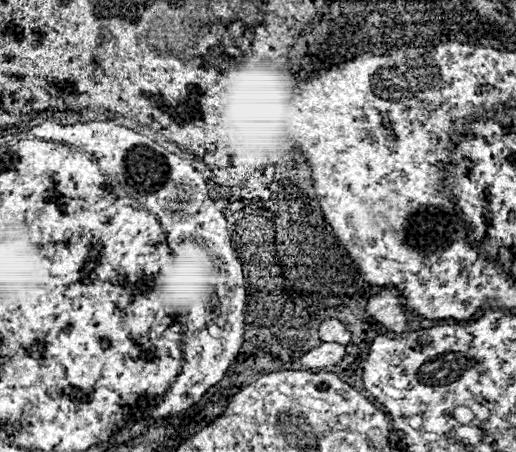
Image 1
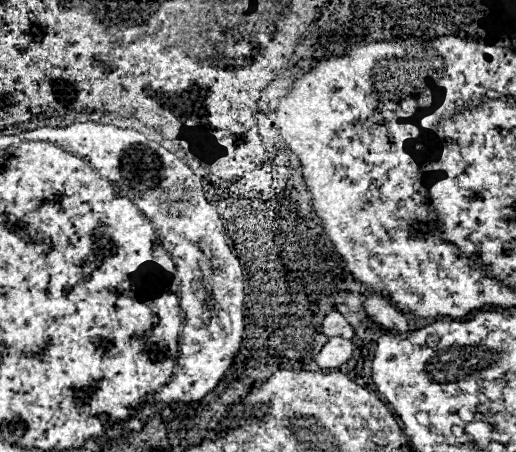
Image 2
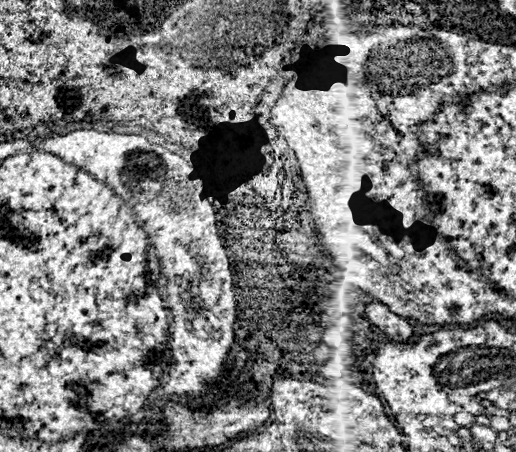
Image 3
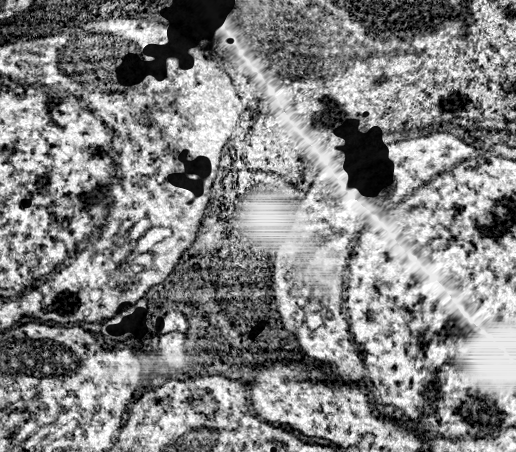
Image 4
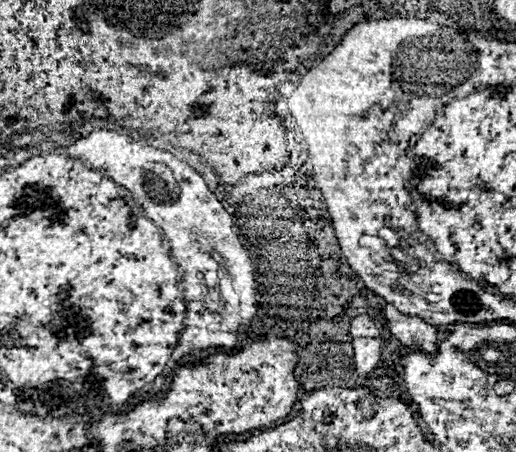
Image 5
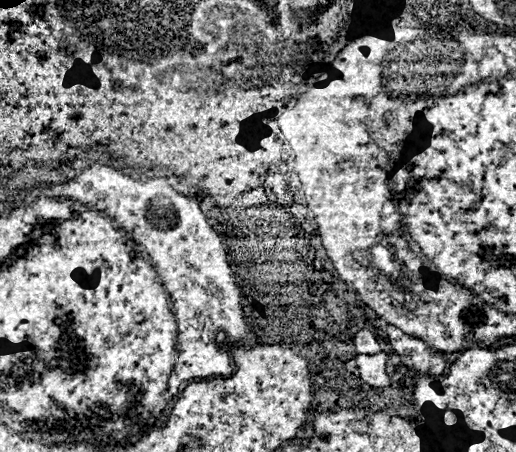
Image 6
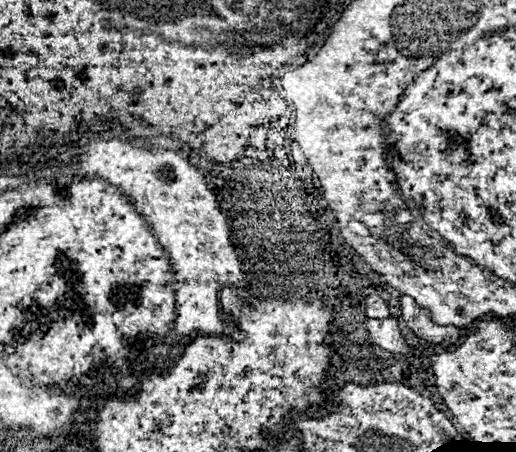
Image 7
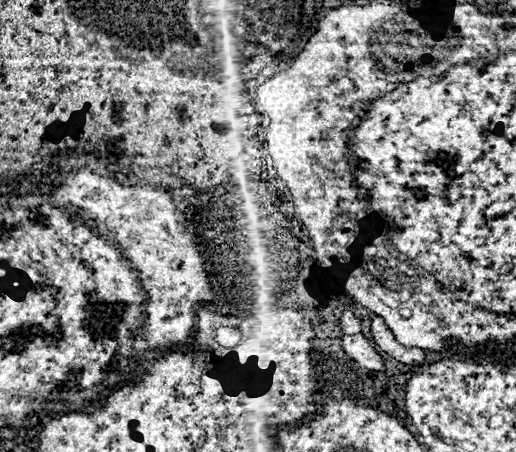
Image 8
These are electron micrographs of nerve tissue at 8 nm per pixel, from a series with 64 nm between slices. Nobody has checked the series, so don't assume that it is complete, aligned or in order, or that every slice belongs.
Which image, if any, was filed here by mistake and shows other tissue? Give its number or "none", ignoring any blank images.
none

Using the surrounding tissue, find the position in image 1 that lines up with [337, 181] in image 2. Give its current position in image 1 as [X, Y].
[339, 180]

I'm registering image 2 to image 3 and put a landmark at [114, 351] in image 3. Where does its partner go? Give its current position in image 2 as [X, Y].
[119, 348]

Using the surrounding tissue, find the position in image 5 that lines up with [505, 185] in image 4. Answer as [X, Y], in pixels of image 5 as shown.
[40, 175]

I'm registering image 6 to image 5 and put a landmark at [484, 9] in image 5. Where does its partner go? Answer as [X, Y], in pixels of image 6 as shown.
[466, 11]

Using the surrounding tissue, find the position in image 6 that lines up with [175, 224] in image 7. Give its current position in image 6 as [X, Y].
[172, 267]

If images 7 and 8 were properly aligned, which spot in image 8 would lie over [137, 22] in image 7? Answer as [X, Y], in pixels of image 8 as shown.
[120, 45]

